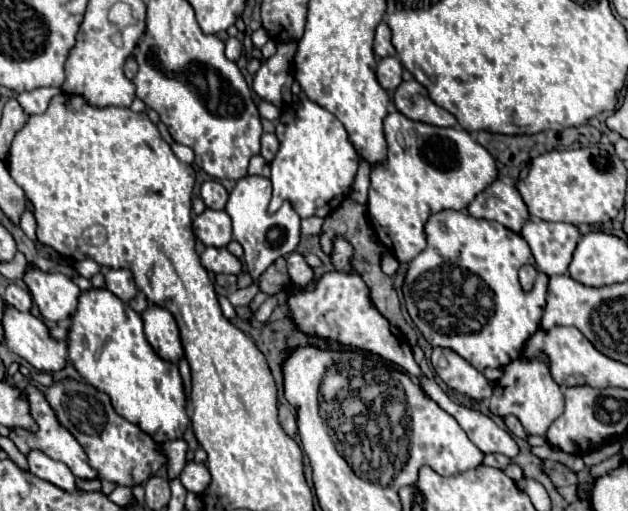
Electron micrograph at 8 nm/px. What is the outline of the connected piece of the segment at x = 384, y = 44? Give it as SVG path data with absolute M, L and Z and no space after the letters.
M384 21L375 30L374 53L379 58L396 55L396 49L394 49L394 45L390 41L390 27Z

